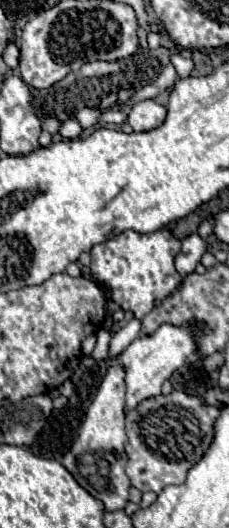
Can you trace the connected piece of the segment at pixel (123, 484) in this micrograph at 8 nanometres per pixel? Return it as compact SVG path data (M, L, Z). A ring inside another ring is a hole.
M110 365L108 373L104 375L98 393L86 413L84 423L80 425L78 439L74 441L72 449L64 455L62 465L74 475L74 479L96 499L100 499L106 511L124 509L128 503L128 489L130 479L126 477L126 433L124 433L124 367Z

